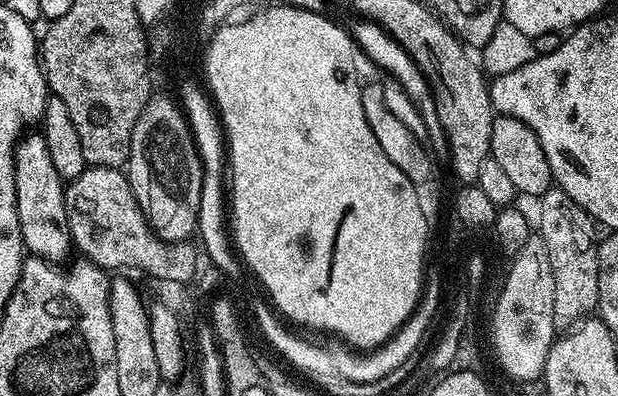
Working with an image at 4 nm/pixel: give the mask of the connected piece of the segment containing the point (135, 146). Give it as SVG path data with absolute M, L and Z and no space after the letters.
M149 98L148 104L144 106L144 112L138 117L138 121L132 130L132 140L130 141L130 153L126 164L126 178L132 187L134 197L146 217L146 221L152 226L159 239L164 239L167 243L182 243L193 238L197 230L199 217L192 217L192 209L199 211L200 191L190 191L188 189L188 203L184 199L170 199L154 181L152 175L148 175L146 161L138 151L142 151L142 145L148 145L148 141L154 139L172 139L172 145L196 145L195 137L192 136L192 130L188 125L188 119L181 110L181 105L175 98L156 99Z

